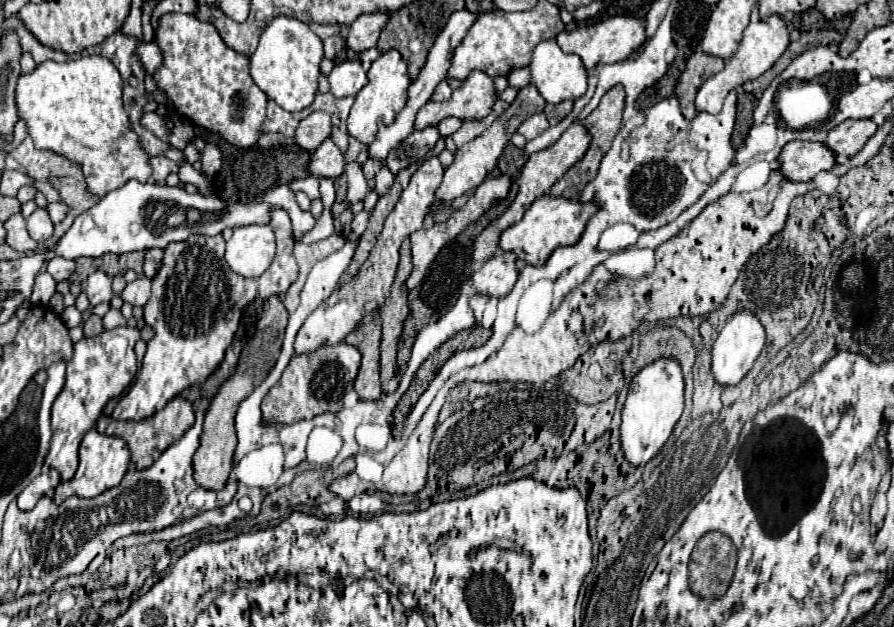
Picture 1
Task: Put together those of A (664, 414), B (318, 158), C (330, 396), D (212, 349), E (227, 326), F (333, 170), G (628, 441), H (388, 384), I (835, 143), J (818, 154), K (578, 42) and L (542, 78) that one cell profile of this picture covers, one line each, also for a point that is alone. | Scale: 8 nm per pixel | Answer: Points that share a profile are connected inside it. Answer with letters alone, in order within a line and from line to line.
A G
B F
C
D E
H
I
J
K
L

